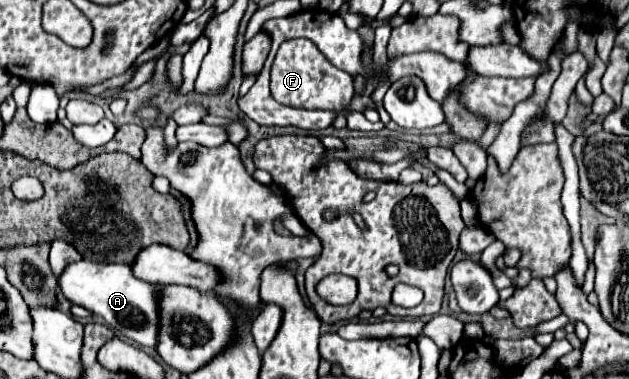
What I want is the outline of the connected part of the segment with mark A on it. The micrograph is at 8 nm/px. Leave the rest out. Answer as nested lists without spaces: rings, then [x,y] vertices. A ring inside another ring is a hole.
[[[78,260],[62,270],[58,276],[58,286],[72,304],[78,304],[104,318],[108,326],[126,338],[142,346],[154,346],[158,342],[158,286],[138,280],[128,264]]]

